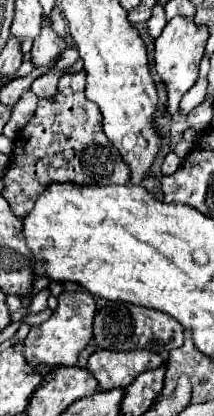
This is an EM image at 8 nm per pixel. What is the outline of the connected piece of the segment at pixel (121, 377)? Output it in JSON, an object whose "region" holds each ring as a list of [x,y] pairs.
{"region":[[[98,349],[88,359],[88,371],[98,379],[100,391],[116,387],[128,387],[140,373],[158,369],[164,359],[158,353],[132,349],[132,351],[108,351]]]}

